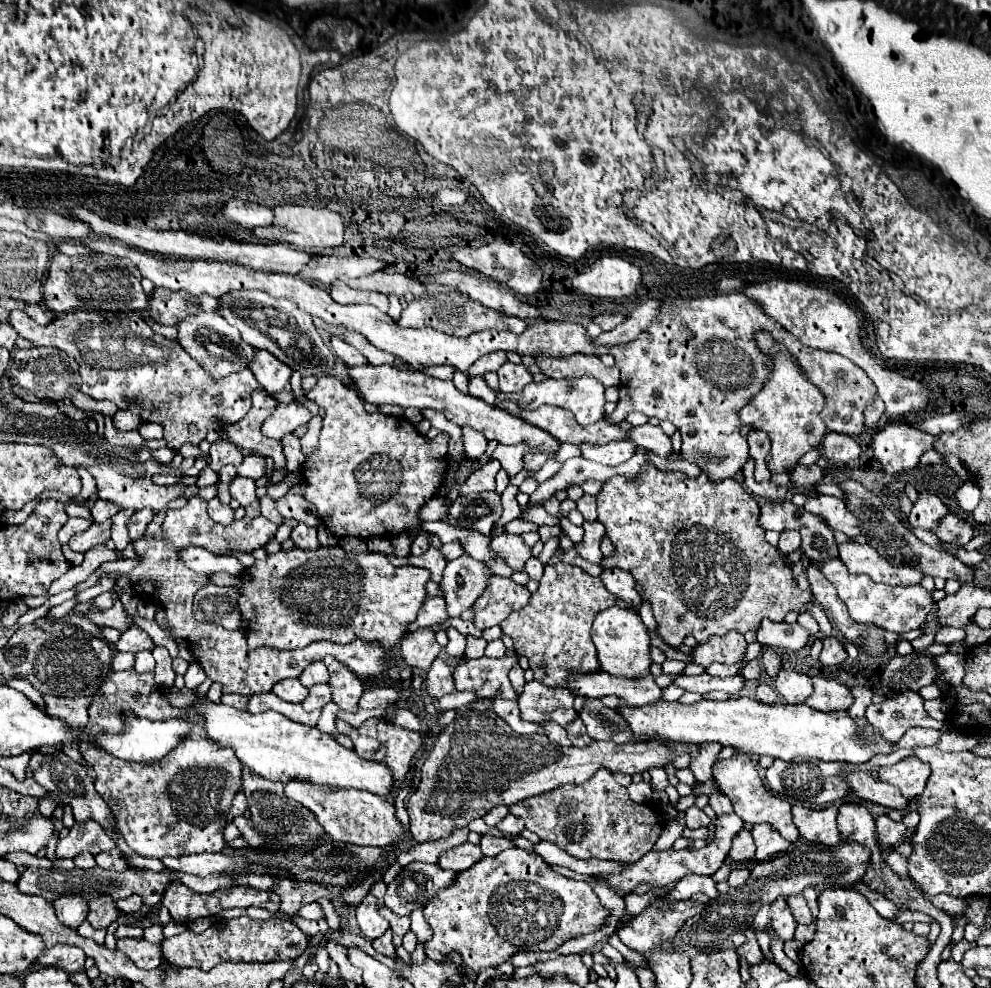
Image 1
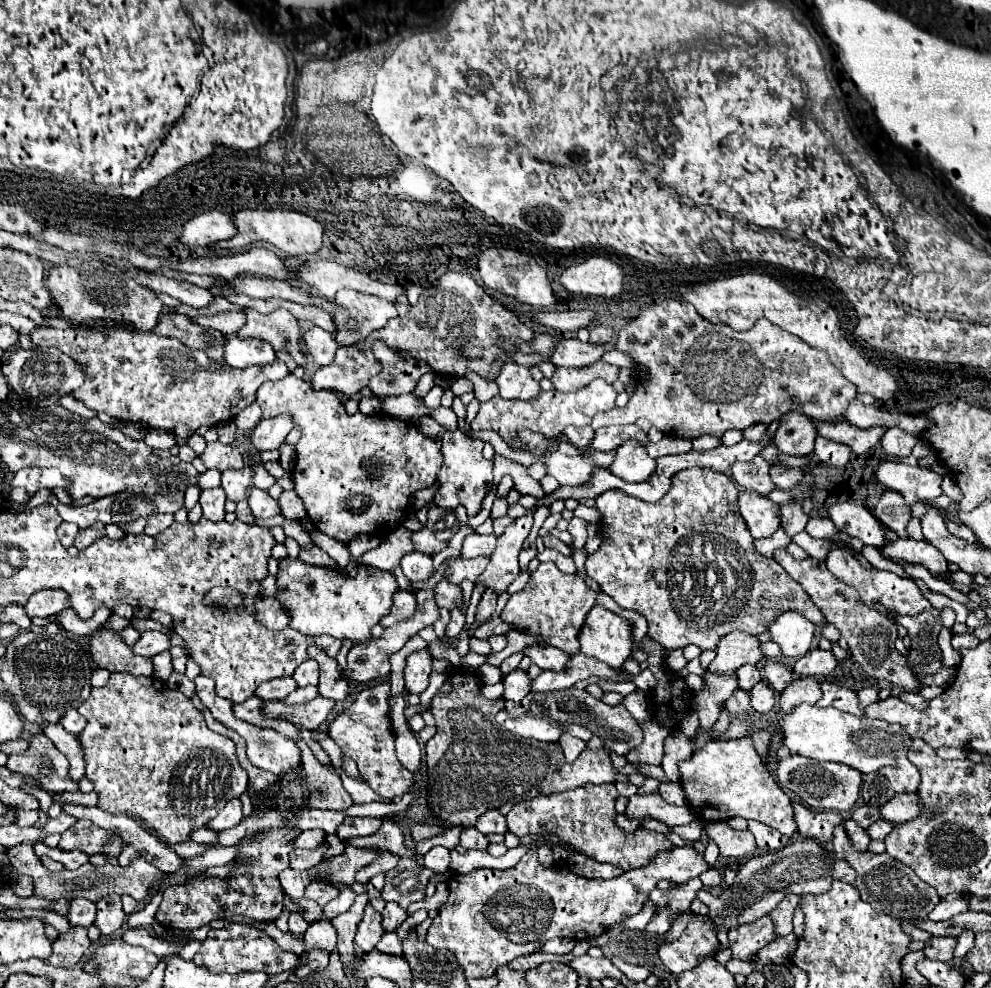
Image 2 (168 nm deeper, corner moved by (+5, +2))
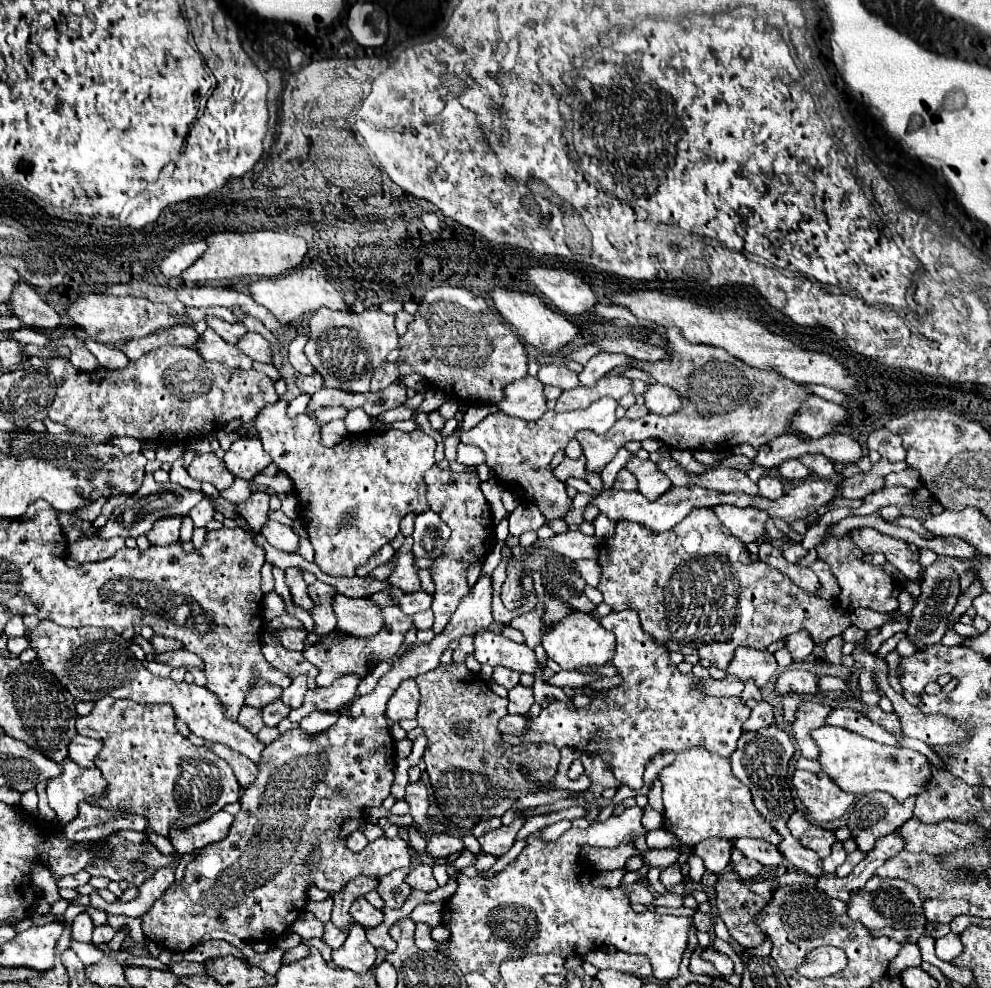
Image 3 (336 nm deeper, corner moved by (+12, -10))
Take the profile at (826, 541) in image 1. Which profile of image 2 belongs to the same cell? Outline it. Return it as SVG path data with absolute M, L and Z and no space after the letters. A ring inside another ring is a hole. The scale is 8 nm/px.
M741 490L737 504L739 504L739 514L749 526L749 532L753 538L767 538L777 530L779 506L771 502L767 496Z

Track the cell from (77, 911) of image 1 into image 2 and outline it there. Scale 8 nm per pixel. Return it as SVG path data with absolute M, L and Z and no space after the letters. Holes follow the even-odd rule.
M75 898L75 900L71 900L71 908L69 908L69 914L67 914L67 920L69 920L71 926L89 928L93 924L93 920L95 920L95 914L97 914L95 902L85 900L85 898Z

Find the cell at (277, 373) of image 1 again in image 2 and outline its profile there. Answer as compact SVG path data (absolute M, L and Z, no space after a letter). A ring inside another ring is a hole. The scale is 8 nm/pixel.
M225 336L223 356L225 362L233 368L271 364L275 360L275 352L269 342L259 338L237 338L237 336Z

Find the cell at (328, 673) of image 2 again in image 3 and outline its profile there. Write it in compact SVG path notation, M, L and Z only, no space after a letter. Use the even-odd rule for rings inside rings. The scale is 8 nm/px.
M264 636L262 640L262 652L264 658L270 660L270 664L274 664L276 668L280 668L282 672L286 672L290 678L298 676L298 674L308 674L308 688L316 690L316 676L318 676L318 666L310 664L302 652L292 652L286 650L282 644L278 644L278 640Z

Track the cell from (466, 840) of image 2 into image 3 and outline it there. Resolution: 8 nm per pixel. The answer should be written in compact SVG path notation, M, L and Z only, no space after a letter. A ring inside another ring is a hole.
M430 834L426 840L428 840L428 854L434 858L448 858L464 850L462 838L450 834L434 834L434 836Z

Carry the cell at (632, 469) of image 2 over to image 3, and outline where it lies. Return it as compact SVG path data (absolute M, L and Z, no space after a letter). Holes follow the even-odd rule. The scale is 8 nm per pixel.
M636 456L628 458L626 470L632 472L632 476L638 482L638 492L644 494L648 500L656 500L672 486L670 480L662 472L658 472L652 460L640 460Z

